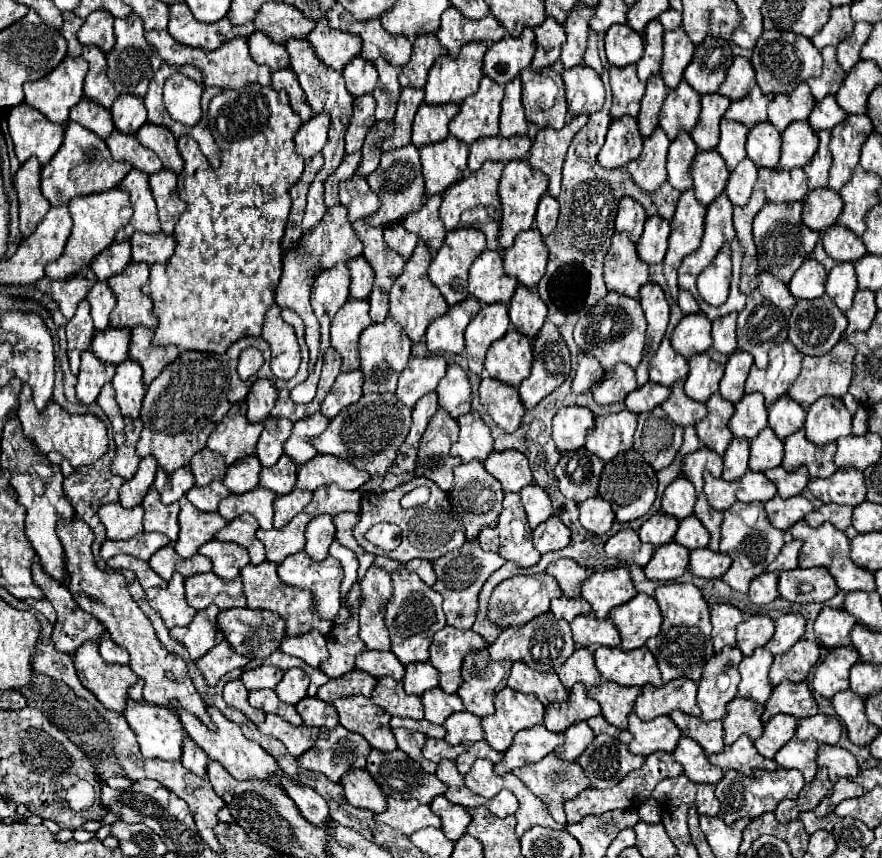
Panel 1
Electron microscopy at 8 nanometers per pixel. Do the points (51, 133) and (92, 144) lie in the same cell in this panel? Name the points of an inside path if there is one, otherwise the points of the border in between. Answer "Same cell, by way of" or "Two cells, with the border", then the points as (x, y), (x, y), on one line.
Two cells, with the border (42, 165), (49, 163), (50, 159), (53, 158), (63, 145), (65, 130), (70, 121)

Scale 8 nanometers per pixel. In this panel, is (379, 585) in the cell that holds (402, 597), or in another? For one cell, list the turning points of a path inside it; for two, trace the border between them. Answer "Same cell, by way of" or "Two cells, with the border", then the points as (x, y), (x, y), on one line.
Two cells, with the border (374, 565), (382, 566), (386, 571), (389, 571), (393, 581), (393, 597), (389, 600), (385, 614), (385, 624), (391, 639), (390, 651)

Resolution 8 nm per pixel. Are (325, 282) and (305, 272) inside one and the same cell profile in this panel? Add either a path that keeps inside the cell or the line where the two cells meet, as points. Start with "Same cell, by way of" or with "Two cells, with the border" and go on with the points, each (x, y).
Two cells, with the border (320, 341), (319, 321), (315, 316), (310, 301), (311, 286), (313, 286), (315, 278), (323, 270), (332, 268), (339, 264), (339, 262), (348, 263)

